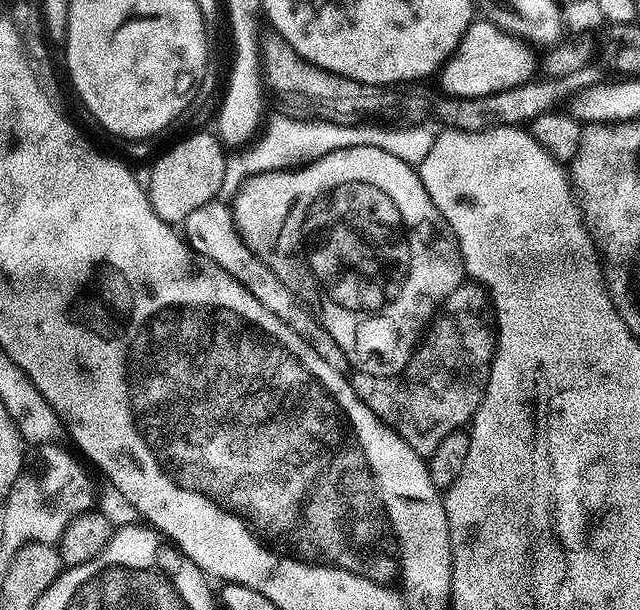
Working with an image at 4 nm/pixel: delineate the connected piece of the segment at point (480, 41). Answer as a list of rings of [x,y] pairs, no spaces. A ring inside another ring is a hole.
[[[477,19],[465,31],[455,53],[437,74],[437,82],[448,98],[488,97],[497,91],[526,85],[536,76],[535,57],[532,48],[518,37],[505,31],[486,19]]]

